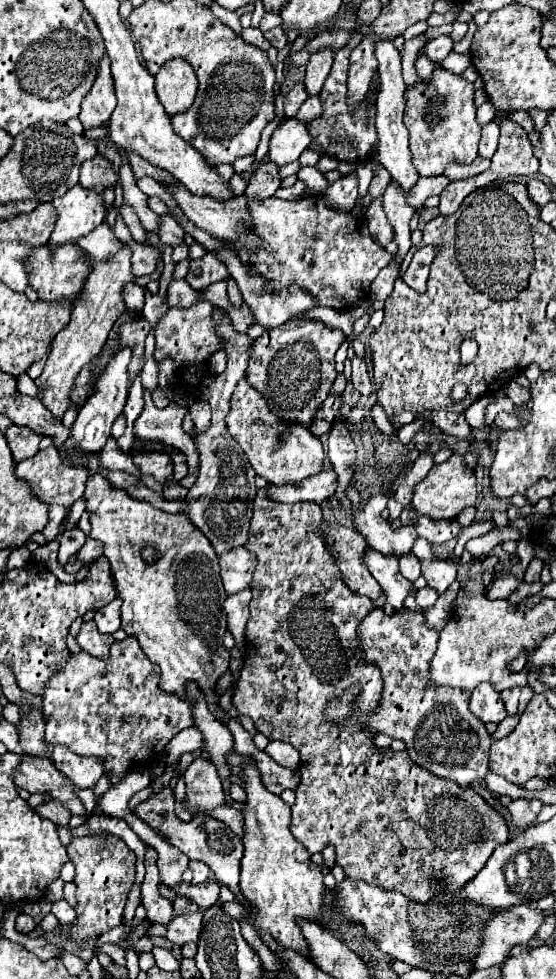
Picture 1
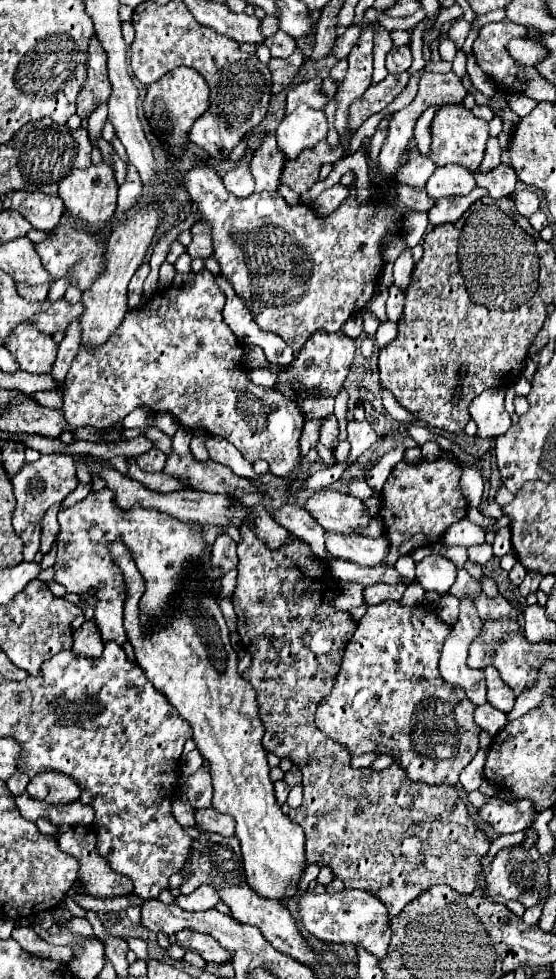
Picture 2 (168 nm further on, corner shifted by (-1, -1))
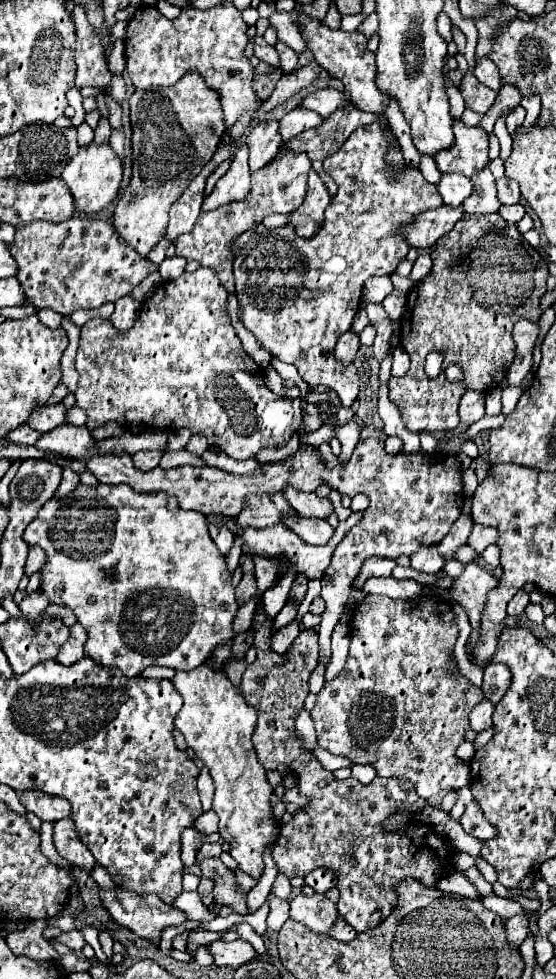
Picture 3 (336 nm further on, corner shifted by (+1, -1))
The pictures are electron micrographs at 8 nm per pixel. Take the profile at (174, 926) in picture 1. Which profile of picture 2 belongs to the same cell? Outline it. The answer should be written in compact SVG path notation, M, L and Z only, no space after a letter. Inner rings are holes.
M189 929L179 931L177 943L185 945L185 949L197 951L205 961L211 961L211 963L229 963L233 959L231 951L223 949L213 937L197 933L197 931L189 931Z

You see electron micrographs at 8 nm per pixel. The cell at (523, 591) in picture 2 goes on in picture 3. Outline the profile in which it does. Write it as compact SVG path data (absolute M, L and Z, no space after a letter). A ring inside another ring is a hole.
M519 589L519 591L513 595L513 599L507 603L507 613L509 613L509 615L519 615L519 613L523 613L523 609L527 607L527 603L529 603L529 593L527 593L525 589Z

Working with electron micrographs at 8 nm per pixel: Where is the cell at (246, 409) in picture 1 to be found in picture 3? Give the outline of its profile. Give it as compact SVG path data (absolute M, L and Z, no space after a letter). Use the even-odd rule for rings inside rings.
M199 267L195 273L183 273L175 281L167 281L167 283L159 285L155 289L155 293L143 301L141 313L139 313L135 325L129 331L117 331L115 325L111 323L111 319L103 319L103 317L87 321L81 327L81 339L79 339L77 359L75 359L75 367L79 371L79 385L77 385L75 397L77 397L77 405L87 413L87 427L97 429L97 427L101 427L101 425L105 425L109 421L115 421L115 423L119 423L123 427L127 427L131 423L153 425L157 429L187 427L191 433L207 437L211 447L219 447L221 451L225 451L233 459L251 459L251 457L257 457L257 453L261 449L287 445L287 441L293 437L293 433L301 427L301 403L299 403L299 399L283 399L283 397L275 395L271 389L265 387L259 365L245 353L239 337L235 335L235 331L231 327L231 319L229 319L229 315L225 311L225 301L227 301L227 291L219 283L219 277L215 275L215 271L211 271L209 267Z

